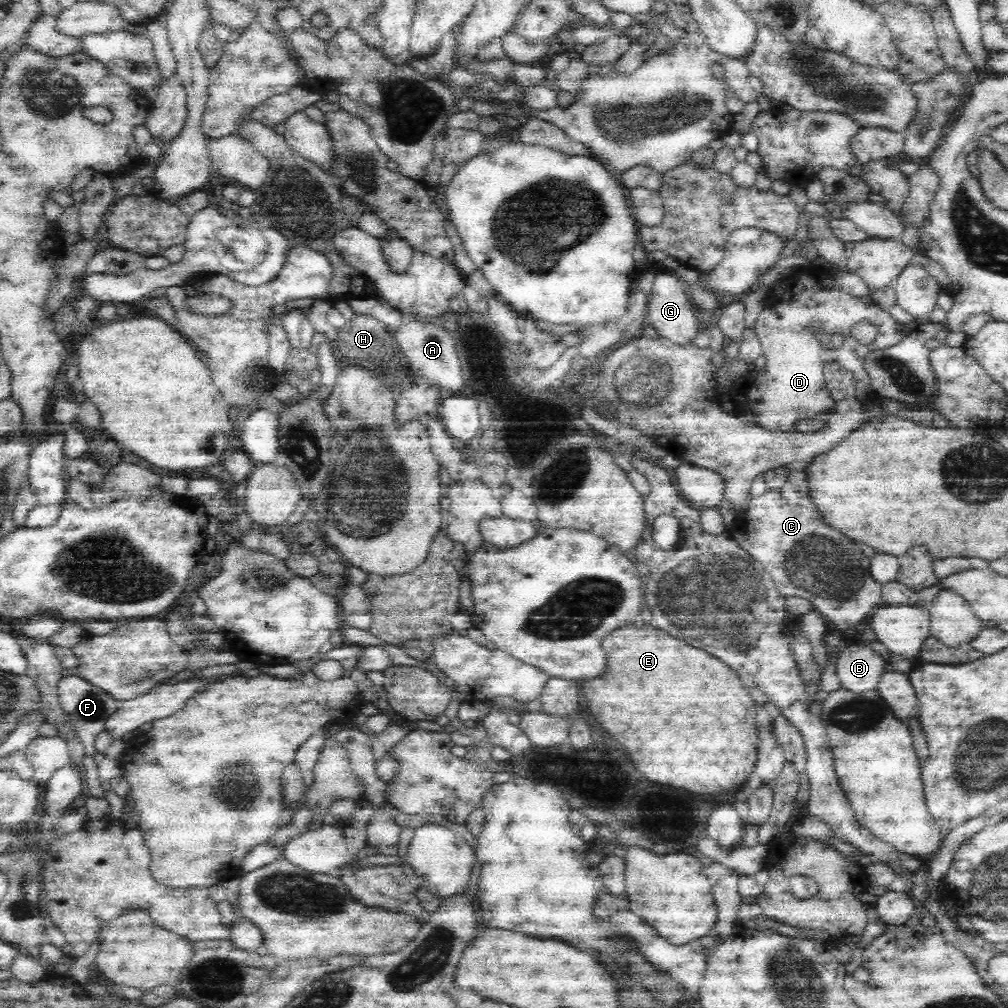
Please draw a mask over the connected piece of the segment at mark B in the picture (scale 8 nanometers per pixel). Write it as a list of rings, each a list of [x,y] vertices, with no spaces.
[[[859,643],[838,653],[836,674],[842,688],[854,694],[877,688],[886,672],[887,660],[870,649],[870,646]]]

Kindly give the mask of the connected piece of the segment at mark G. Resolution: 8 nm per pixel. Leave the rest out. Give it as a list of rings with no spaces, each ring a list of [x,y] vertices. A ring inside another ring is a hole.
[[[657,273],[648,295],[645,316],[658,333],[658,337],[664,337],[678,345],[685,345],[691,343],[691,340],[697,336],[700,329],[689,297],[687,285],[675,274]]]

